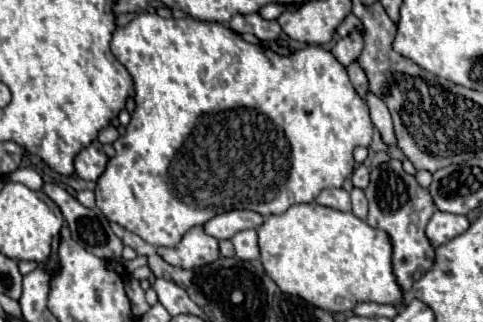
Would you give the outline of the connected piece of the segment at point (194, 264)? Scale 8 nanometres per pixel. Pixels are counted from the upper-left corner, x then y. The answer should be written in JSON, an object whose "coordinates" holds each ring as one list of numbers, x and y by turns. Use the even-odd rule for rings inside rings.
{"coordinates":[[202,226,186,232,182,242,172,248,158,248,158,254,172,266,190,270,218,260,218,240,208,236]]}

